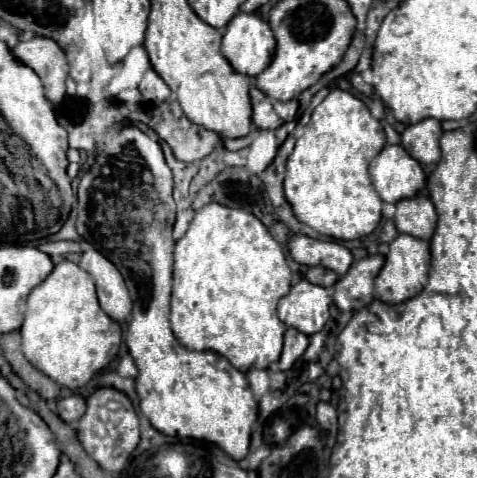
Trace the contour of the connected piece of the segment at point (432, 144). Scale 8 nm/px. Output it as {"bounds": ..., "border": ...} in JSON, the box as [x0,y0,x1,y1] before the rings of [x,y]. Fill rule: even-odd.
{"bounds":[402,118,442,164],"border":[[[426,118],[412,124],[402,134],[402,146],[420,164],[436,164],[440,160],[440,136],[442,126],[434,118]]]}

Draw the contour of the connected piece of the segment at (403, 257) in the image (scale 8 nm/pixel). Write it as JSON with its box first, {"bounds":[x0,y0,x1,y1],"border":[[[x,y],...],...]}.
{"bounds":[376,234,430,304],"border":[[[398,234],[390,242],[386,264],[376,278],[376,298],[386,304],[400,304],[414,298],[418,292],[422,292],[422,288],[428,282],[428,268],[430,268],[430,244],[410,234]]]}

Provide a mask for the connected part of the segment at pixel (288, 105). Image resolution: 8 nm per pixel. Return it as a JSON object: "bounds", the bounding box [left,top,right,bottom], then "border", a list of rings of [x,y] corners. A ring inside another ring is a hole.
{"bounds":[274,100,298,122],"border":[[[288,100],[288,102],[274,102],[274,110],[276,114],[284,120],[284,122],[292,122],[296,118],[296,112],[298,112],[298,100]]]}

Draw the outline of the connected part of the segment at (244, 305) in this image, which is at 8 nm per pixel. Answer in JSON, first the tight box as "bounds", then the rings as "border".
{"bounds":[170,202,292,372],"border":[[[210,202],[196,210],[188,232],[174,248],[174,286],[170,324],[178,342],[190,350],[212,350],[228,358],[242,372],[250,368],[268,368],[280,358],[286,324],[276,314],[278,300],[290,292],[292,271],[288,268],[283,247],[272,238],[266,226],[242,208],[228,208]]]}

